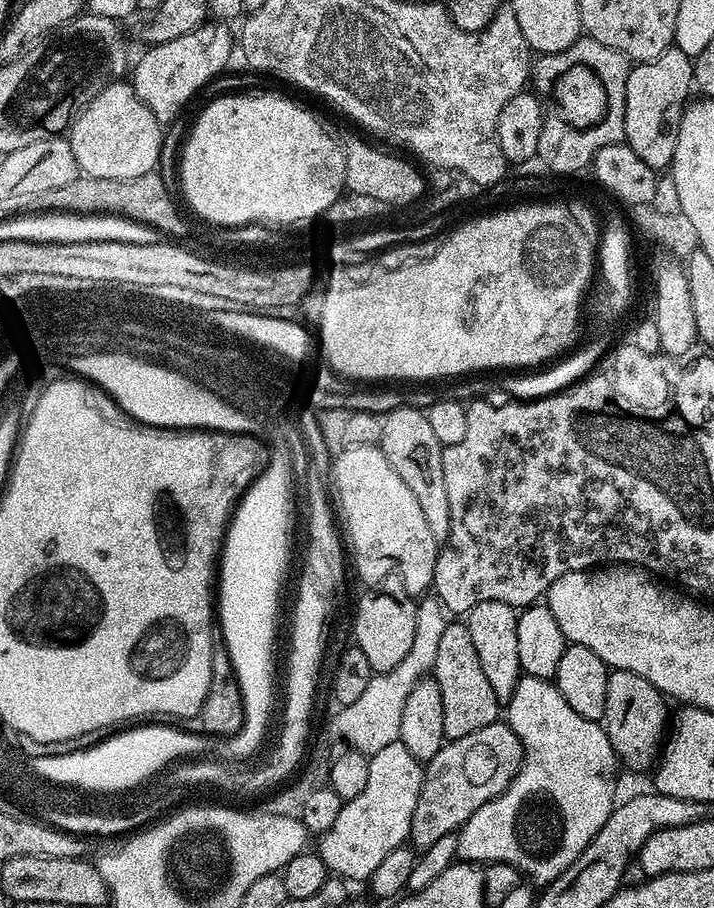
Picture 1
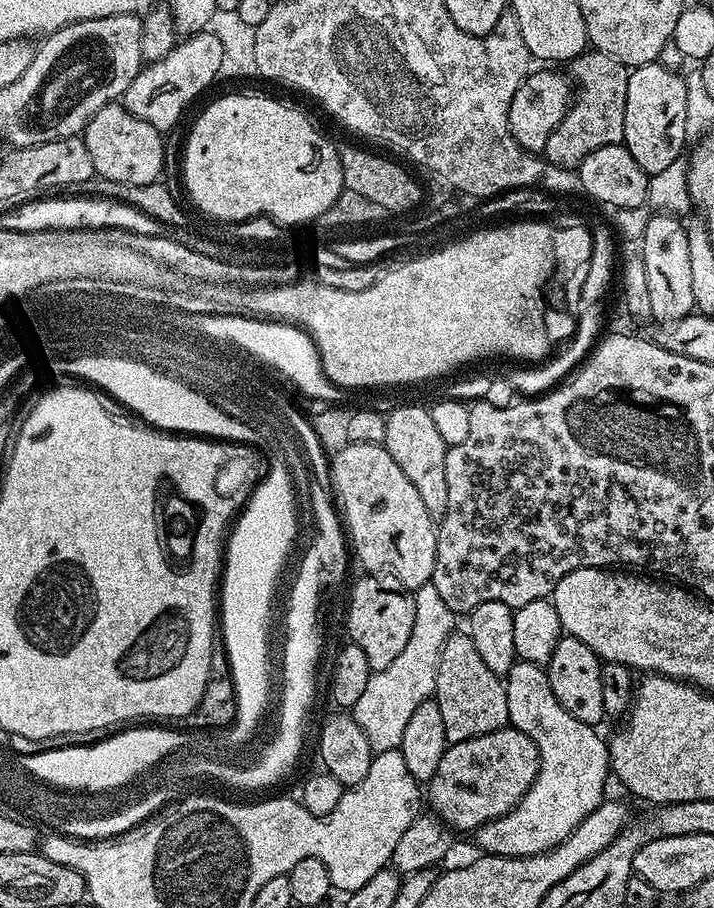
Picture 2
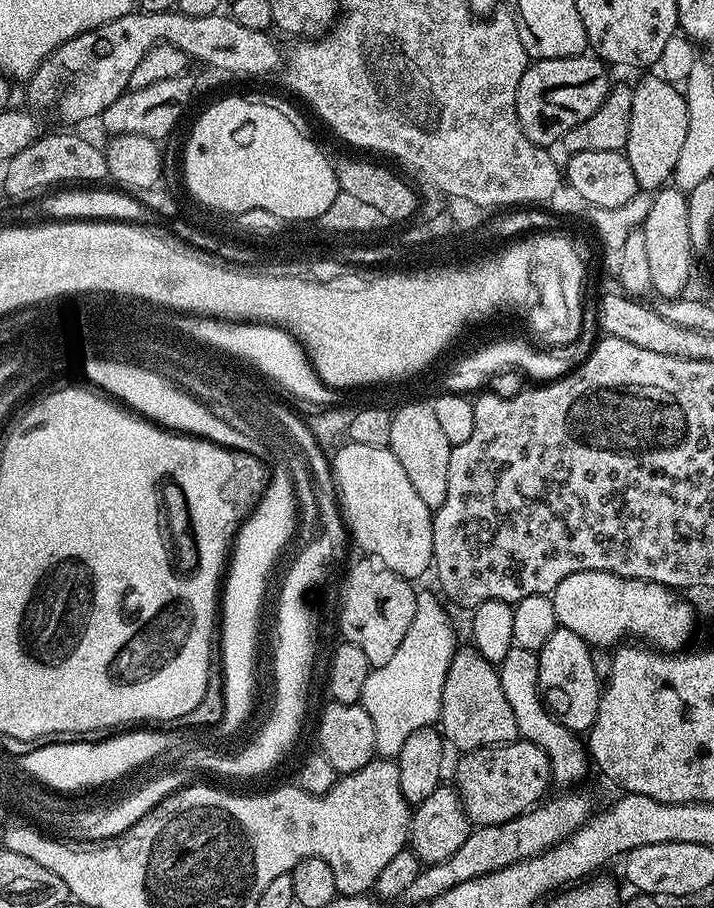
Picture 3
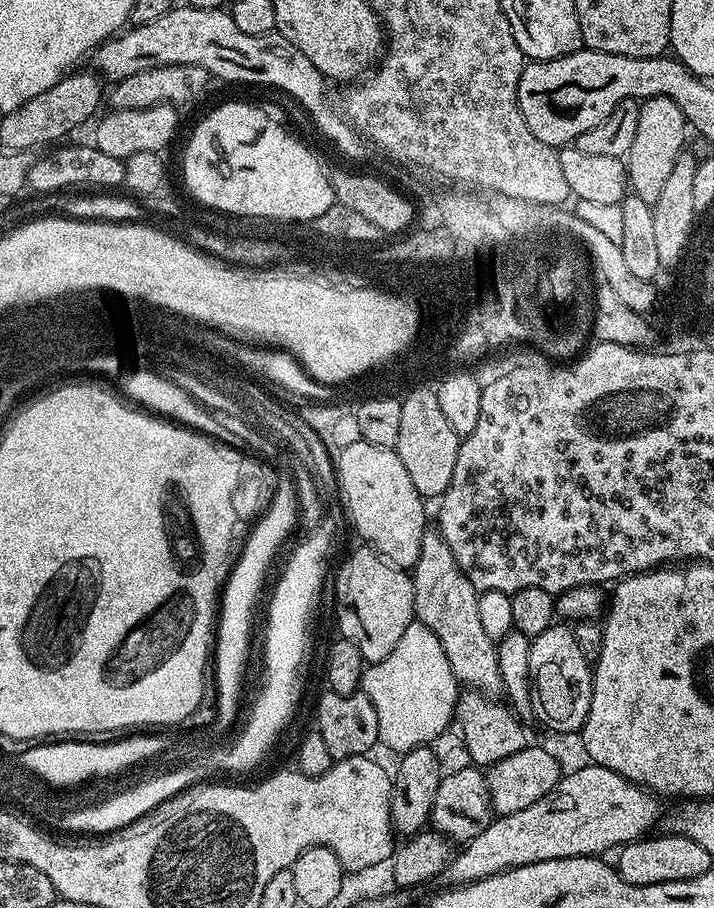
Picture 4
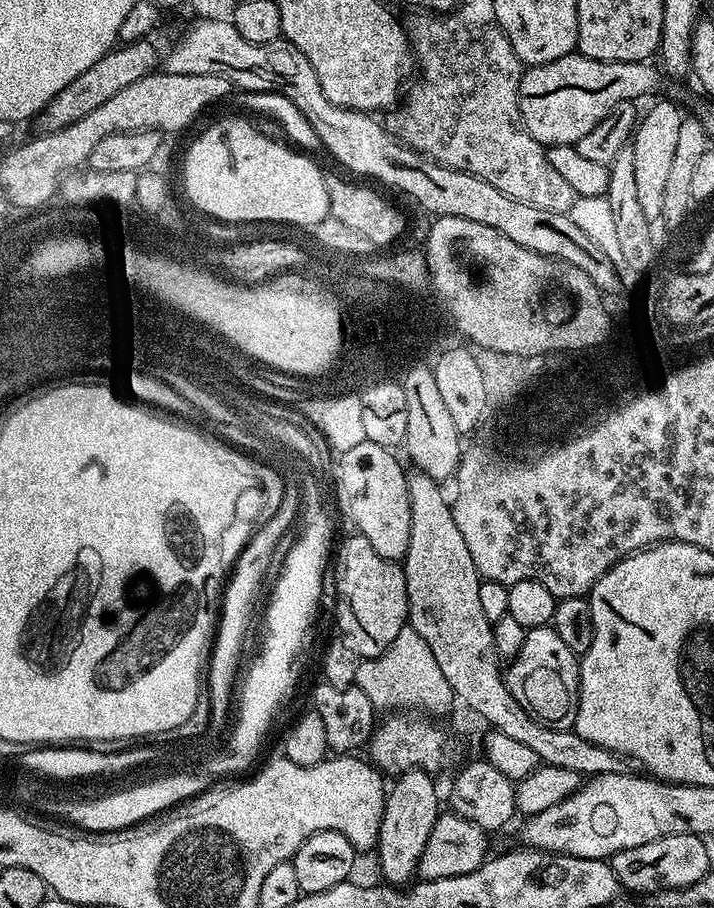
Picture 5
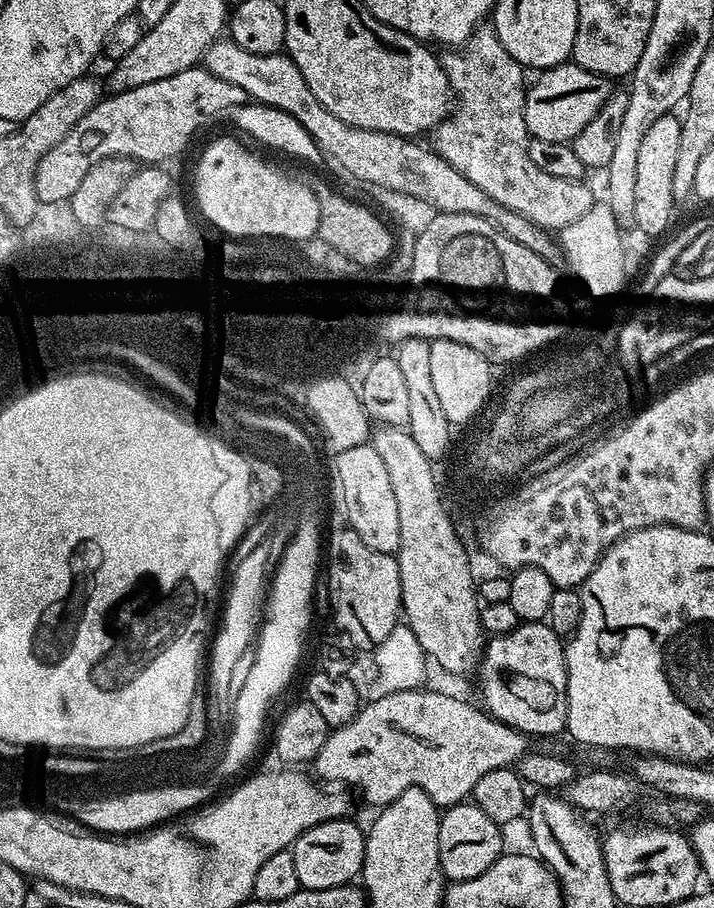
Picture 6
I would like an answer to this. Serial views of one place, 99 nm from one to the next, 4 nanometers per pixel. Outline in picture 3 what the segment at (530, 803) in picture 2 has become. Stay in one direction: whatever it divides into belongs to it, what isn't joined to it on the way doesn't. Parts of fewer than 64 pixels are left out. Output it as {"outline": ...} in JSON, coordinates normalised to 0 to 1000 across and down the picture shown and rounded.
{"outline":[[[721,711],[703,725],[697,733],[703,761],[709,763],[709,773],[714,773],[714,782],[720,782],[720,795],[725,795],[728,811],[735,815],[755,819],[768,831],[773,845],[775,860],[784,866],[807,866],[826,847],[826,834],[815,818],[814,812],[793,800],[787,800],[762,778],[756,770],[751,743],[754,742],[752,719]]]}

